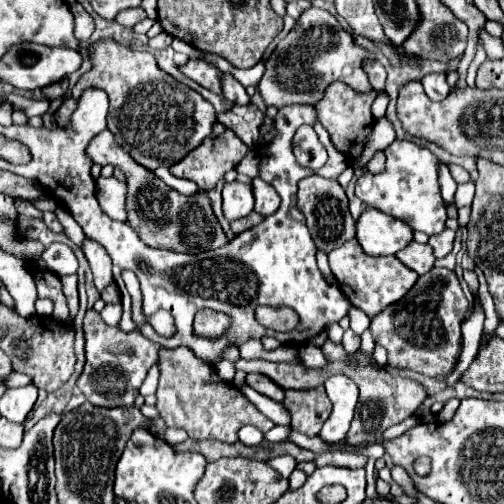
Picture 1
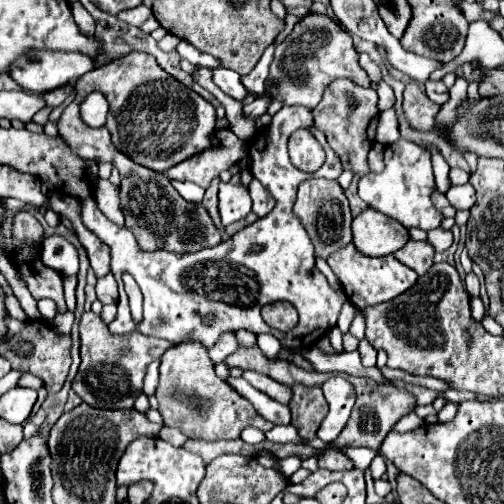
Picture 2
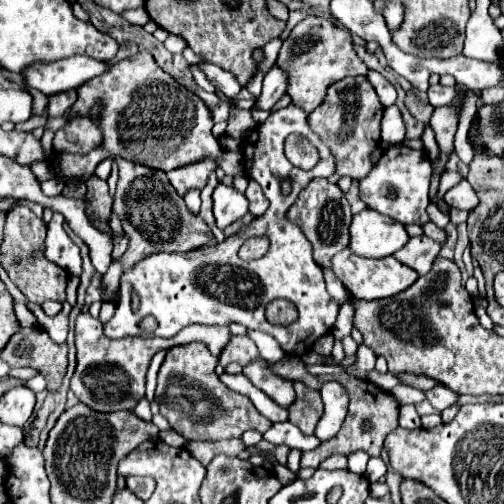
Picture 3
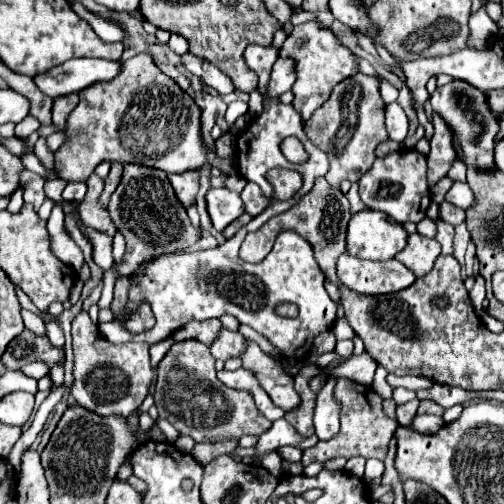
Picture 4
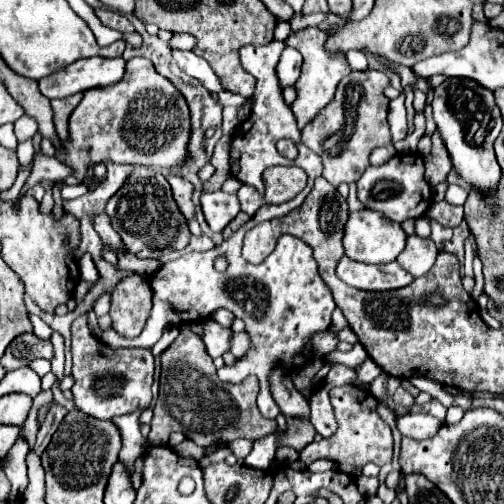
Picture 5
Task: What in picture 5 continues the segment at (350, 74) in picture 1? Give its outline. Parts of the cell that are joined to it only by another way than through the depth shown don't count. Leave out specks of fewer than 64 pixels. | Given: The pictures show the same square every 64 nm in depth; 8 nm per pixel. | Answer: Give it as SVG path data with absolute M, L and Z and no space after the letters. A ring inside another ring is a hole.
M304 28L304 30L296 32L296 34L290 34L288 40L286 40L286 46L298 48L302 52L302 56L304 56L302 74L294 84L298 96L296 96L294 104L290 106L300 130L310 120L314 120L314 116L324 108L324 104L328 104L328 100L332 100L338 82L350 72L350 66L348 66L346 58L344 58L344 54L328 54L324 50L324 40L326 40L326 32L322 32L320 28Z

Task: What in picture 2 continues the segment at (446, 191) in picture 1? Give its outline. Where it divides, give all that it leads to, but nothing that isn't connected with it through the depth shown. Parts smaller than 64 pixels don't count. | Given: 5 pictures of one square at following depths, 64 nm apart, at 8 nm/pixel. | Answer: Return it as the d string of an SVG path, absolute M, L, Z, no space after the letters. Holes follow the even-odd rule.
M430 146L430 154L432 154L432 166L434 166L434 174L436 174L436 186L442 194L446 194L446 190L450 188L450 182L448 182L448 164L446 160L442 158L440 150L438 148L432 148Z

